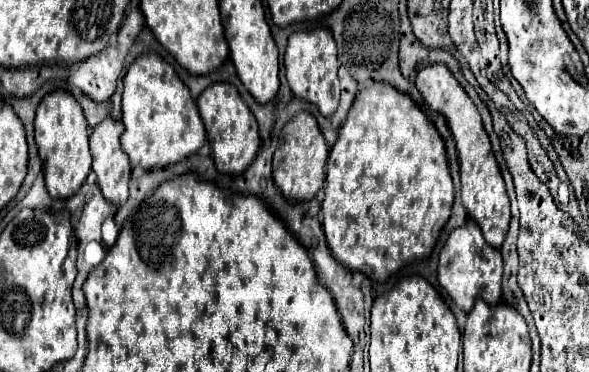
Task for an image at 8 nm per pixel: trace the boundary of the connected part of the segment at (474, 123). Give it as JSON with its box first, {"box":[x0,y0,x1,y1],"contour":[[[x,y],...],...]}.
{"box":[415,63,511,247],"contour":[[[441,63],[423,67],[417,73],[415,85],[421,91],[425,103],[431,109],[437,109],[439,113],[445,115],[447,125],[453,133],[453,139],[455,139],[457,151],[459,151],[459,165],[461,165],[461,197],[463,197],[463,205],[465,205],[469,217],[479,223],[483,237],[489,245],[501,247],[501,243],[507,235],[507,229],[509,229],[509,219],[511,219],[509,199],[507,199],[507,191],[505,191],[505,181],[499,173],[499,165],[491,151],[489,135],[483,129],[483,121],[481,121],[481,115],[479,115],[475,103],[469,99],[469,95],[457,83],[457,79],[453,79],[453,75],[449,75],[449,69],[441,67]]]}

